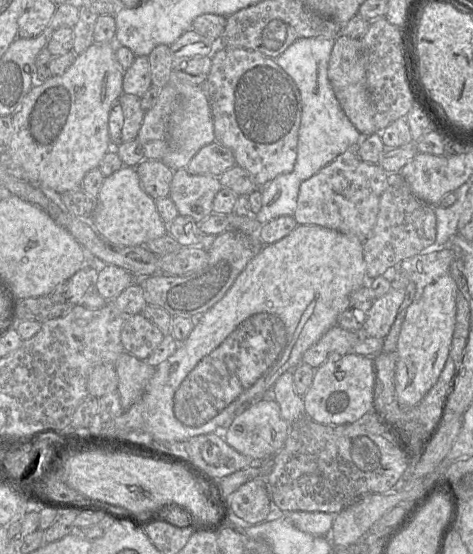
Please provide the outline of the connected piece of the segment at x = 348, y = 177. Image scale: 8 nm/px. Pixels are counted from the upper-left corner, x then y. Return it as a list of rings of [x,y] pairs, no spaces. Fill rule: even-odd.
[[[352,145],[317,174],[302,182],[293,215],[299,225],[331,228],[363,242],[370,235],[389,173],[377,163],[361,160],[358,150],[359,145]]]

